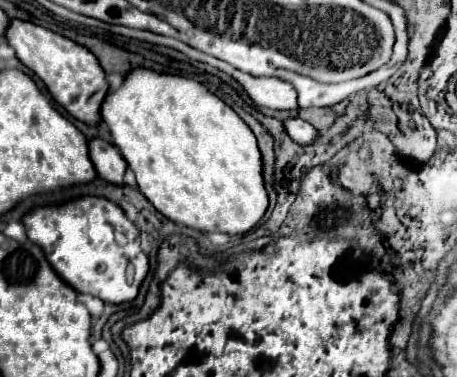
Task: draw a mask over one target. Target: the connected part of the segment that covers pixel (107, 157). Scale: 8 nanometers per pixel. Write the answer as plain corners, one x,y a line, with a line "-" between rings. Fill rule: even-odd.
95,138
89,142
89,156
93,158
93,166
97,166
99,178
115,186
125,184
127,162
123,160
123,156
119,154
119,150
113,144

